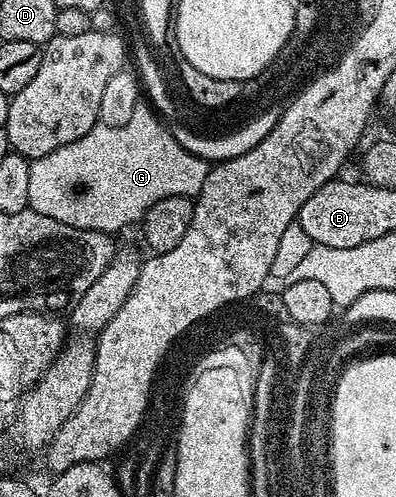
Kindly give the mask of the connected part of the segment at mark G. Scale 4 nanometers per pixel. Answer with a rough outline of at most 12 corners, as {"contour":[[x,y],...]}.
{"contour":[[94,131],[32,161],[29,208],[117,234],[210,165]]}

